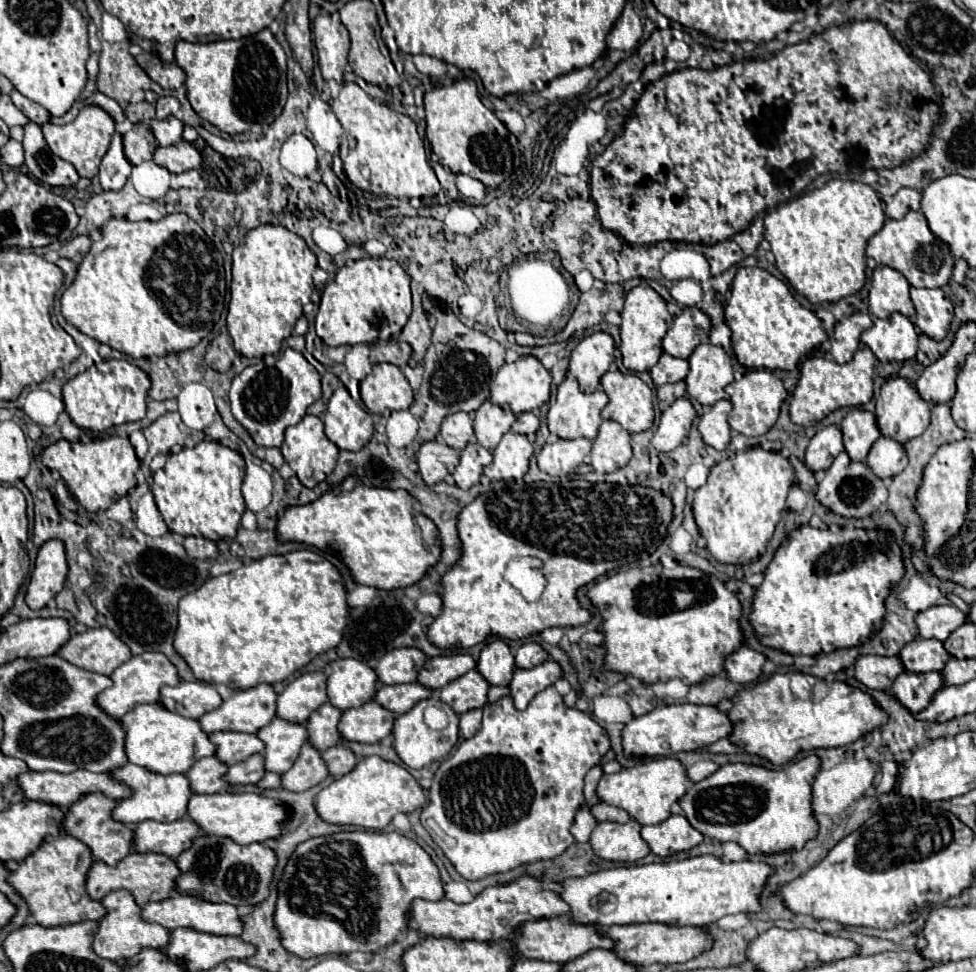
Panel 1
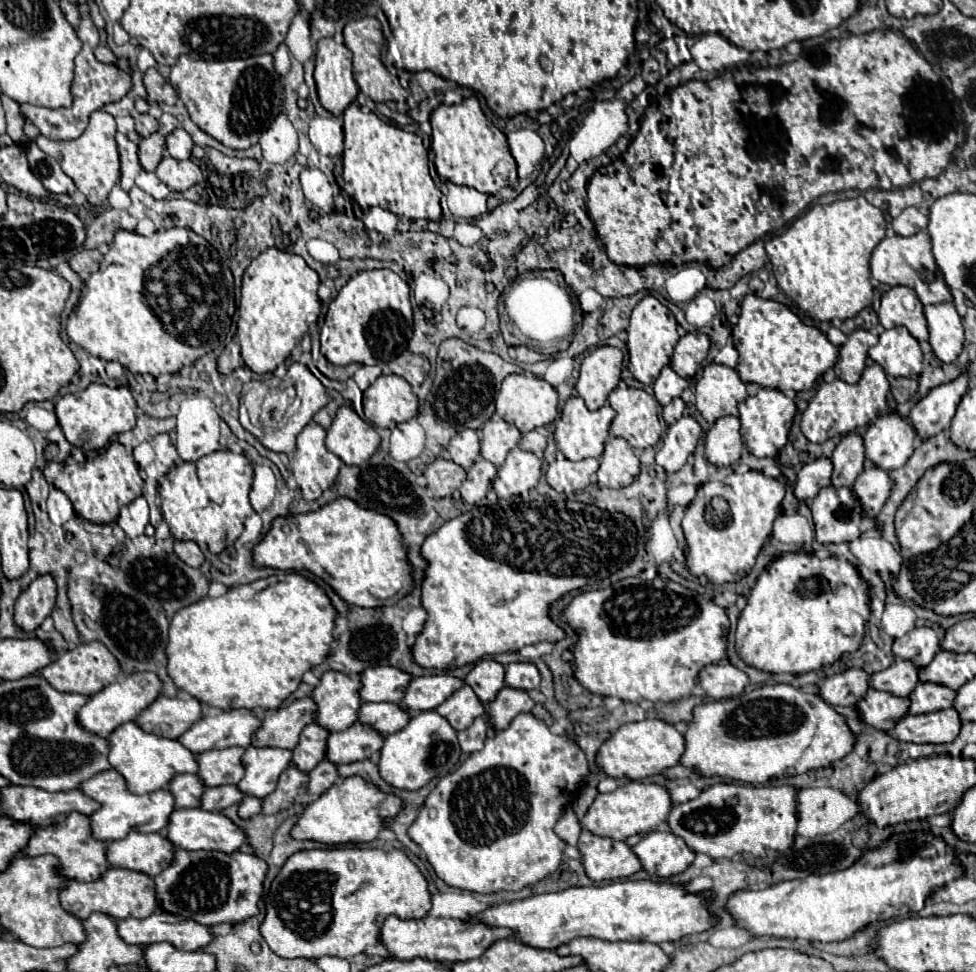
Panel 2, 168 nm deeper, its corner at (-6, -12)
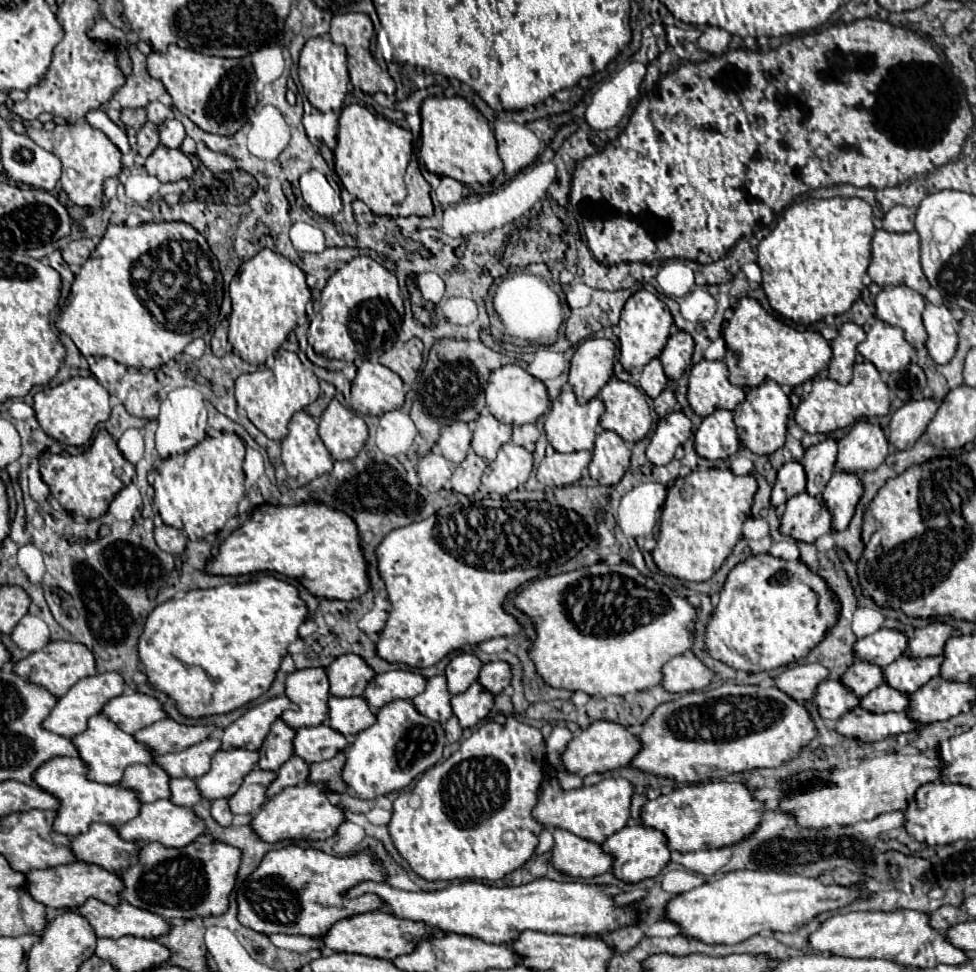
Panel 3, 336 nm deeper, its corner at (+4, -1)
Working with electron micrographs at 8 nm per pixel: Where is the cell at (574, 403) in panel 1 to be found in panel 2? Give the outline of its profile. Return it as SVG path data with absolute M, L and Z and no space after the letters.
M573 396L567 400L567 404L561 412L561 418L557 422L555 442L567 460L579 462L583 458L601 458L603 444L609 434L609 424L613 422L613 418L615 418L615 410L611 406L603 406L599 410L591 412L591 410L587 410L585 402L579 396Z

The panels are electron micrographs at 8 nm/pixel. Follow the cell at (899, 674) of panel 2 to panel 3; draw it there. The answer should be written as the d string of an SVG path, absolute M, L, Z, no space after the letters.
M857 661L847 669L847 673L841 677L849 689L857 693L857 697L865 697L869 691L877 689L877 685L885 683L885 671L879 665L873 665L869 661Z

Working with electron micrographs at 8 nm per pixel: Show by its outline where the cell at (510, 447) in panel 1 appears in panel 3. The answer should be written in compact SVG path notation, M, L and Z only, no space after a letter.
M505 443L495 461L489 463L489 471L483 473L481 483L499 495L507 495L509 491L517 489L517 485L529 479L533 469L533 455L515 443Z

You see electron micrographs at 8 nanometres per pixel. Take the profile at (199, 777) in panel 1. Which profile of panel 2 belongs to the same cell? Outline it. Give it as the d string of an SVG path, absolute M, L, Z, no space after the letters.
M177 774L171 778L167 790L175 800L175 808L197 808L203 784L195 774Z

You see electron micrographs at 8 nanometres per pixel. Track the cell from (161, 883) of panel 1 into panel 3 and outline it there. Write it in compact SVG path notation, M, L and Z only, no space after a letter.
M75 861L69 865L53 867L53 869L43 869L43 871L29 871L27 873L27 889L33 895L33 899L41 901L49 909L77 909L81 907L87 899L95 897L107 905L119 905L121 903L121 893L125 889L123 879L117 873L111 873L107 869L101 869L99 865Z

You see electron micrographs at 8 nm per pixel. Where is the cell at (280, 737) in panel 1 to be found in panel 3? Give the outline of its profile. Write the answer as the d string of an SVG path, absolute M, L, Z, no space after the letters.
M229 749L217 751L211 761L211 771L197 779L197 787L205 799L231 797L241 787L245 775L249 775L259 763L259 751Z

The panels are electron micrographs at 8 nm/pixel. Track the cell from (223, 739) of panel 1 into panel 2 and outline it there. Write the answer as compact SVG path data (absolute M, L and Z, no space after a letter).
M223 748L223 750L209 750L197 754L195 760L199 764L199 780L205 788L209 786L223 786L223 784L237 784L243 778L241 756L243 748Z

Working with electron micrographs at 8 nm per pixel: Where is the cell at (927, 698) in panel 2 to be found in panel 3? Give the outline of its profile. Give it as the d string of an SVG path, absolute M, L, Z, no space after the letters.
M883 683L877 689L873 689L873 693L869 693L865 699L861 699L861 707L873 713L905 711L909 707L909 695Z

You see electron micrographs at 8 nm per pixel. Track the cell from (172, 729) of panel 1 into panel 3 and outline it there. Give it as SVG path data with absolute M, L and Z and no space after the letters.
M103 713L89 719L89 727L81 735L73 737L73 745L77 745L79 757L89 765L89 777L93 777L93 781L97 783L107 783L107 785L121 783L125 769L133 763L155 763L157 761L157 755L149 747L145 747L133 735L119 729L119 725L115 725Z

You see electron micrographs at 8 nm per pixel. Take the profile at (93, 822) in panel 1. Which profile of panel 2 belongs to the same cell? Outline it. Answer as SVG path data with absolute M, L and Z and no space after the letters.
M71 812L65 816L65 820L45 826L45 828L37 828L33 832L33 836L29 838L27 846L23 848L25 856L43 856L43 854L53 854L59 860L57 872L69 880L79 880L79 882L93 882L97 880L107 868L107 858L105 858L105 842L99 842L91 836L91 826L89 826L89 818L85 814L79 812Z

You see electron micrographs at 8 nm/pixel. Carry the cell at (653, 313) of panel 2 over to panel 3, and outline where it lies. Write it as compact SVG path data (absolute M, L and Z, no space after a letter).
M641 289L627 299L627 303L621 311L621 321L619 321L619 329L621 329L621 333L619 333L619 351L621 351L619 361L625 367L625 371L629 371L637 377L651 359L659 357L661 349L667 343L671 323L673 323L673 317L671 317L667 305L661 299L657 299L653 293L649 293L647 289Z

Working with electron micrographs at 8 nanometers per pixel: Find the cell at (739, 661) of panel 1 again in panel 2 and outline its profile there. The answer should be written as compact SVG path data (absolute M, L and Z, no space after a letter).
M725 658L719 660L717 664L709 664L697 676L699 688L705 692L707 698L713 698L713 700L739 696L747 686L747 682L749 678L741 670L731 666Z

